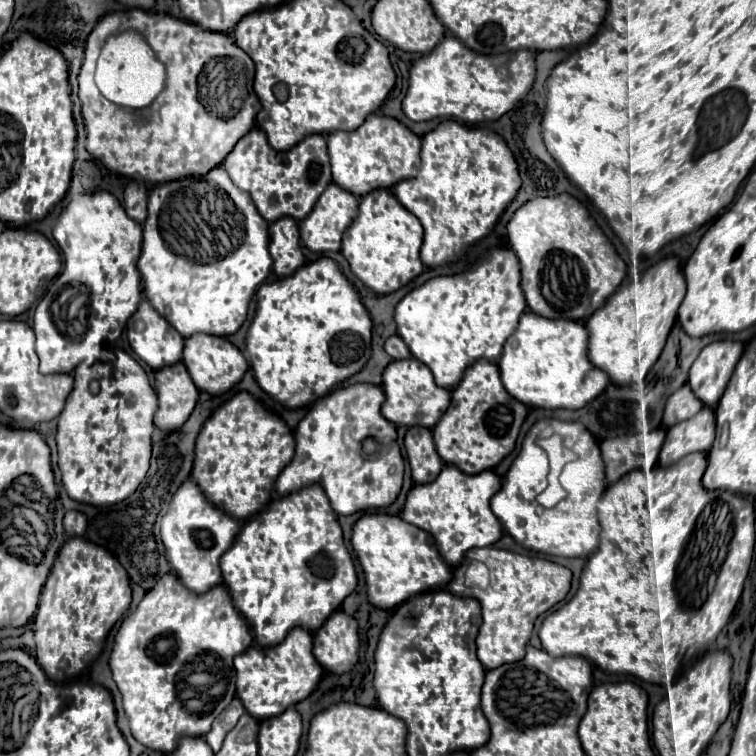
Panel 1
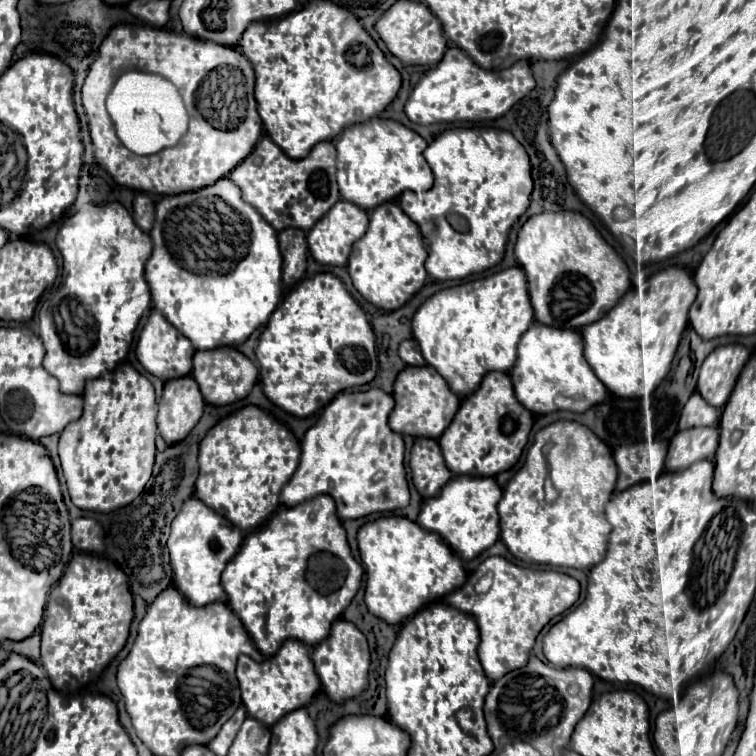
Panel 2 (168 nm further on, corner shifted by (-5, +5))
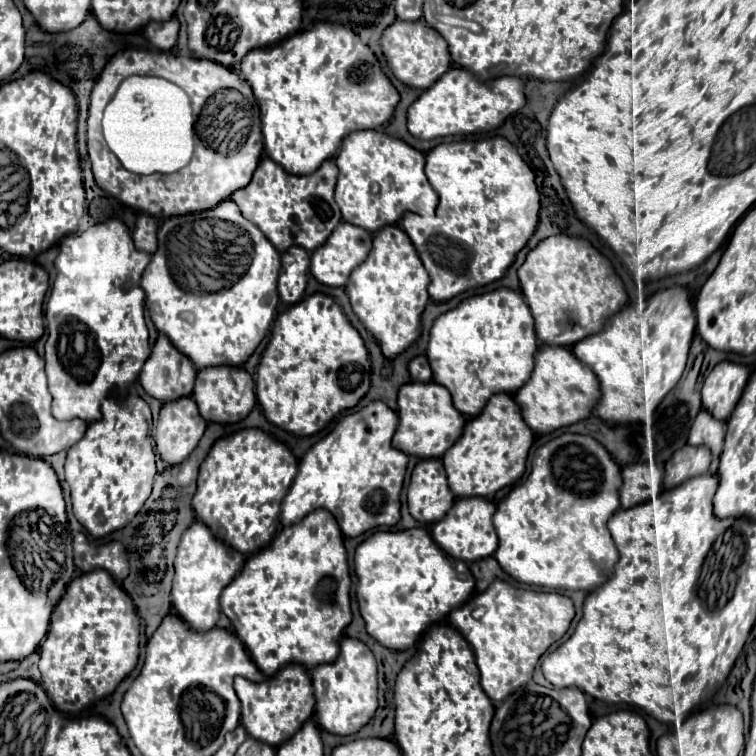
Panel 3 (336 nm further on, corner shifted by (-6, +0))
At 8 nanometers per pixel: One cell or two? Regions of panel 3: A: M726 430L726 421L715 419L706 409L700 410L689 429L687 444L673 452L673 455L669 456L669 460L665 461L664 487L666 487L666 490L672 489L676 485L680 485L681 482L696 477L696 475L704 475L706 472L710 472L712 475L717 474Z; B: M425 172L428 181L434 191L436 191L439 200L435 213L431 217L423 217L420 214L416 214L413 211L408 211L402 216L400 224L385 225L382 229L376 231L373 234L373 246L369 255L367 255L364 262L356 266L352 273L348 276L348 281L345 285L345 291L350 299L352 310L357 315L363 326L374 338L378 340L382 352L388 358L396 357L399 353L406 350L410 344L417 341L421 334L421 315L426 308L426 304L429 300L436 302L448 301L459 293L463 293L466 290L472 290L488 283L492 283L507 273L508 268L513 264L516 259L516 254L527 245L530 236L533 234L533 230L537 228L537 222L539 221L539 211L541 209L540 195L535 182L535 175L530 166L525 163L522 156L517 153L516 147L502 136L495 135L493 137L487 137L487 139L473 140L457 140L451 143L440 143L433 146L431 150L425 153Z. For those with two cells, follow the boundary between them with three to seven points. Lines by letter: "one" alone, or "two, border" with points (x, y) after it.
A: two, border (687, 444), (703, 444), (711, 452), (712, 457), (708, 468), (709, 471)
B: two, border (400, 224), (429, 277), (426, 290), (430, 298)

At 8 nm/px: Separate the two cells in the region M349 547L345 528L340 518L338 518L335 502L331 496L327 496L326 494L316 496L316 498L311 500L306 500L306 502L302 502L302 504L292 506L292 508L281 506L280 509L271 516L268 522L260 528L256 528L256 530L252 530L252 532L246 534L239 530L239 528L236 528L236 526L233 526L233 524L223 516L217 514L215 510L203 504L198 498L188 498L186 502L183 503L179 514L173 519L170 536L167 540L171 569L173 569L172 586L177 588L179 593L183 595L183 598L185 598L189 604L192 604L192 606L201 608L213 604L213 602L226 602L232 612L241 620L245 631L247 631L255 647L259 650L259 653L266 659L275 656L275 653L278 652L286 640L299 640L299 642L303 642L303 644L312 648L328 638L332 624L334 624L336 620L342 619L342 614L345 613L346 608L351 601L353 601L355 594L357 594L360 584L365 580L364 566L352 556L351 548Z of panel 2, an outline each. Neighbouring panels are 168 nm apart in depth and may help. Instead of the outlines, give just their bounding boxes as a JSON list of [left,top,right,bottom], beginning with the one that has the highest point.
[[222,494,365,659],[167,498,245,608]]

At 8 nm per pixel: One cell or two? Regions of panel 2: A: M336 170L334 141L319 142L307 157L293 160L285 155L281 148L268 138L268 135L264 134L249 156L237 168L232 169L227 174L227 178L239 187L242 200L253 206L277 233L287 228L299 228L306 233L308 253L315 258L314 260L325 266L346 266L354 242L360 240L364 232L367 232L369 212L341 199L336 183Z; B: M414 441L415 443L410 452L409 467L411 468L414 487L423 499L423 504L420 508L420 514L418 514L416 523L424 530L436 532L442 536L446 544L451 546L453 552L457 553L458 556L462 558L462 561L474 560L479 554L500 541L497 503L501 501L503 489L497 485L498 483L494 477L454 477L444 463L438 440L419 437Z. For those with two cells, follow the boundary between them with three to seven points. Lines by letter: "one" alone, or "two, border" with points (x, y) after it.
A: two, border (340, 199), (308, 230), (308, 233)
B: two, border (453, 476), (436, 495), (423, 501)

